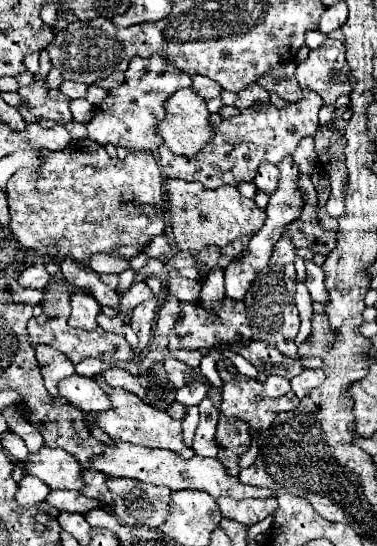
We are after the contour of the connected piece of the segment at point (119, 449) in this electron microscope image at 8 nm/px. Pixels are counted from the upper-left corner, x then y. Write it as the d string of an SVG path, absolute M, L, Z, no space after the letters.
M116 442L116 446L106 446L104 456L92 460L92 466L106 476L134 478L134 480L148 482L154 486L166 486L170 490L208 492L212 498L230 496L236 500L248 500L248 498L274 498L276 496L276 490L242 484L236 476L228 474L226 466L218 458L194 456L190 460L184 460L182 456L174 456L174 452L152 450L152 448L144 448L144 446L136 446L136 444L128 444L128 442Z

